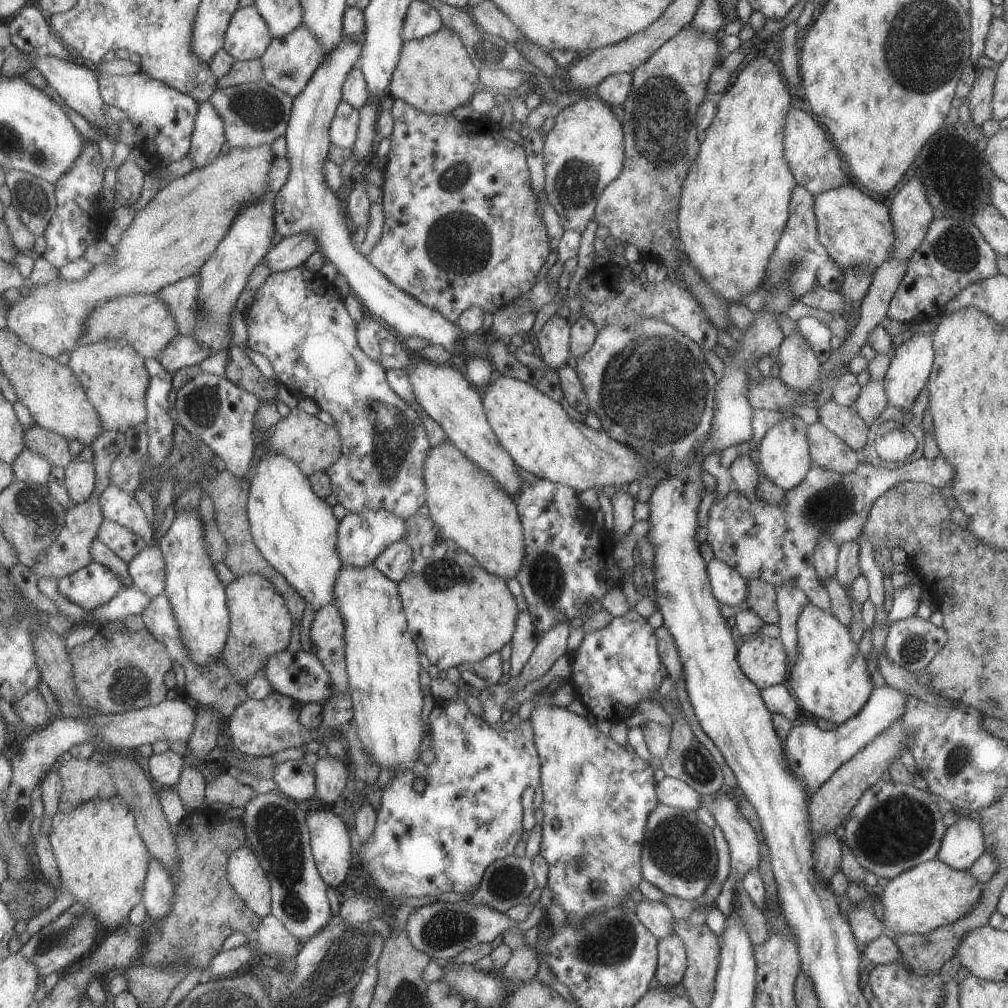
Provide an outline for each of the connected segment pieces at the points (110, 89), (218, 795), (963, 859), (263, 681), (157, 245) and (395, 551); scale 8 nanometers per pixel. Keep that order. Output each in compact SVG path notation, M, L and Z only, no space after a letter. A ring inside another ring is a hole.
M143 70L132 75L99 74L99 80L103 100L127 114L128 120L137 129L136 143L147 156L158 159L168 156L173 162L190 153L200 102L191 95L171 88L166 82L150 77Z
M223 774L208 782L206 804L221 802L227 806L247 806L259 793L249 785L244 785L235 774Z
M965 817L946 828L936 858L951 868L967 871L985 850L981 825Z
M285 649L274 654L267 662L264 672L253 676L245 682L246 691L251 699L261 700L271 696L273 691L279 691L285 696L290 696L298 703L319 703L333 697L330 675L327 674L325 667L319 662L319 659L310 651L290 652Z
M271 143L262 144L258 147L251 148L239 148L231 147L230 151L224 155L221 155L213 164L206 166L202 169L193 169L188 175L182 176L177 180L174 180L172 183L169 183L164 189L161 189L155 196L151 198L149 204L145 208L142 208L137 214L135 214L134 221L130 226L129 230L126 230L123 234L123 238L119 244L113 246L115 250L114 260L110 264L99 264L93 267L93 270L83 279L79 281L73 281L71 279L66 279L59 276L57 280L50 282L49 284L44 284L41 286L35 286L35 288L29 290L29 296L23 298L20 296L8 310L8 327L15 331L27 344L30 344L34 349L41 351L47 356L52 356L57 358L59 354L63 354L65 350L71 350L73 346L78 345L79 339L82 338L84 331L84 322L87 320L88 316L97 308L100 307L105 301L127 296L130 294L139 294L139 293L150 293L155 295L162 288L165 288L167 285L173 285L176 282L182 281L183 279L194 277L195 275L200 275L203 266L206 265L207 261L211 260L215 251L219 248L219 245L222 244L225 237L230 233L231 227L234 225L234 222L244 209L246 209L252 203L256 201L261 201L270 190L270 172L274 166L274 160L276 159L275 154L273 154L273 148L271 148Z
M403 539L392 542L377 558L372 560L372 565L379 572L396 583L405 578L411 568L411 563L412 550Z

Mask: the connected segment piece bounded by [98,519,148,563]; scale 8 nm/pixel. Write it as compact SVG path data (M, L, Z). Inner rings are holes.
M105 519L101 525L98 539L128 563L148 547L146 540L136 535L130 528L109 519Z

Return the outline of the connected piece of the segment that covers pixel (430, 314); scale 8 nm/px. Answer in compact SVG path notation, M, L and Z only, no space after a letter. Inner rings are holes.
M364 30L358 39L344 34L336 49L326 56L322 64L314 70L309 84L292 99L291 118L286 130L287 157L292 166L290 180L279 191L275 199L275 226L281 236L290 237L297 233L311 233L316 238L318 250L325 261L333 263L348 282L350 292L367 308L369 315L381 318L398 337L418 336L427 340L429 345L442 346L448 353L458 355L462 351L460 328L443 318L436 310L423 306L406 292L399 290L392 282L375 270L358 250L353 250L347 226L341 220L337 198L327 186L322 166L330 148L330 122L334 110L342 100L342 86L347 74L357 66L362 53Z

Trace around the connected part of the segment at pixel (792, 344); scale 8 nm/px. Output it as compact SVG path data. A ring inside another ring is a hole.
M795 330L778 346L778 379L795 393L807 393L820 379L821 364L805 339Z

